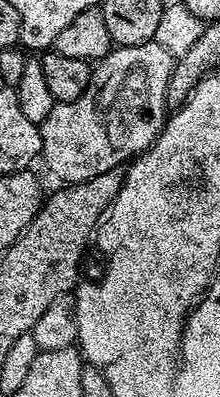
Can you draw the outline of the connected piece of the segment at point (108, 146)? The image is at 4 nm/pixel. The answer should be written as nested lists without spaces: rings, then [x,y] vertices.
[[[155,40],[142,45],[119,45],[102,61],[96,62],[89,86],[79,99],[54,104],[51,115],[47,115],[39,128],[41,157],[46,167],[58,177],[58,182],[86,181],[112,169],[121,169],[156,141],[167,120],[167,83],[171,83],[174,64],[174,57]]]

